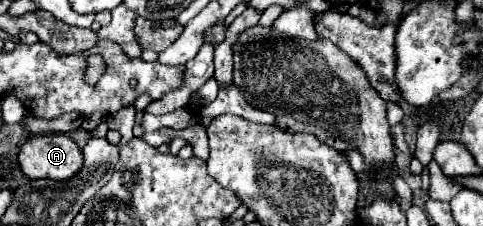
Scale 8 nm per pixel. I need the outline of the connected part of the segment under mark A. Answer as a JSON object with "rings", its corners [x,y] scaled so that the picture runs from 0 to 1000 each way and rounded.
{"rings":[[[135,588],[72,597],[43,642],[39,730],[60,792],[143,801],[172,748],[172,677]]]}

